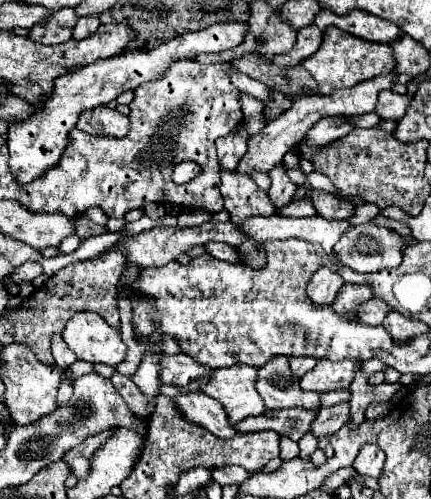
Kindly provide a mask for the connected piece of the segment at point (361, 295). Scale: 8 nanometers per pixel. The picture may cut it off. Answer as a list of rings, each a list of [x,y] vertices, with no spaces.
[[[343,284],[341,290],[337,292],[335,302],[331,304],[335,308],[335,312],[341,318],[355,318],[357,310],[361,304],[365,304],[365,300],[371,298],[371,288],[369,286],[359,286],[359,284]]]

